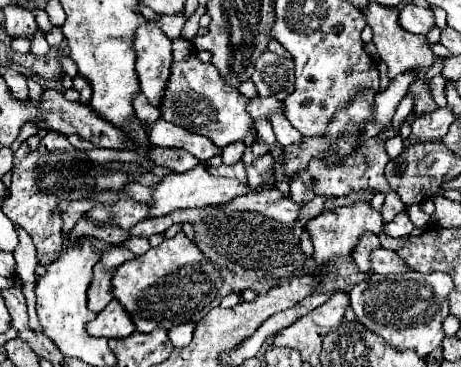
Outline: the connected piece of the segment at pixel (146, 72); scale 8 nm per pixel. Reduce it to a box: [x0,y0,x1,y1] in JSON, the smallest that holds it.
[135,24,171,108]

